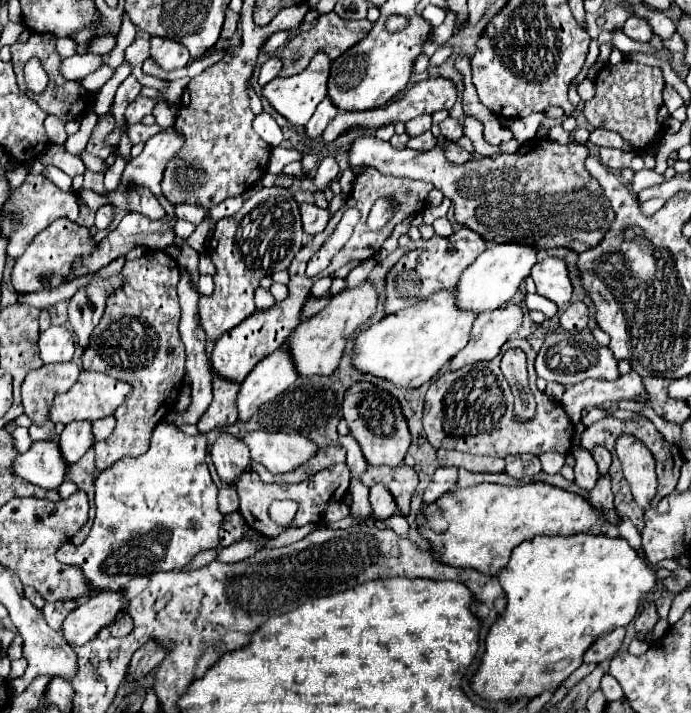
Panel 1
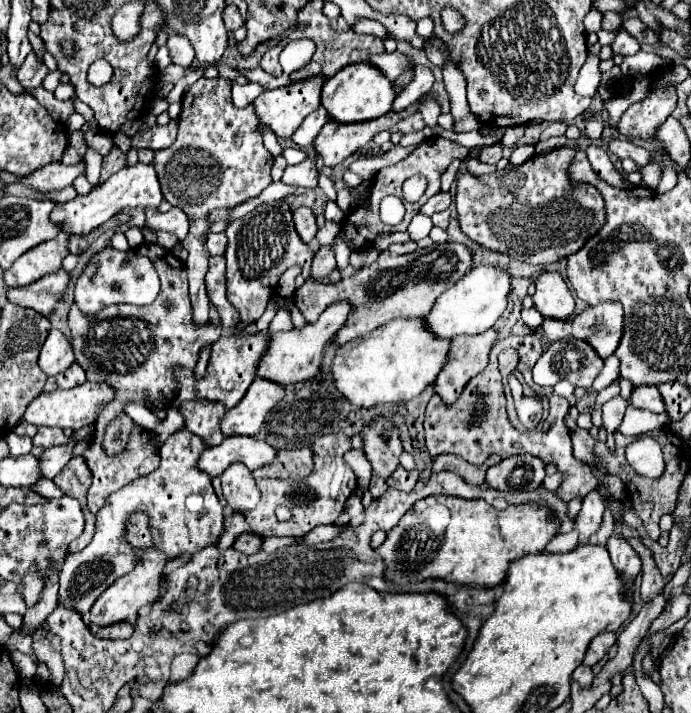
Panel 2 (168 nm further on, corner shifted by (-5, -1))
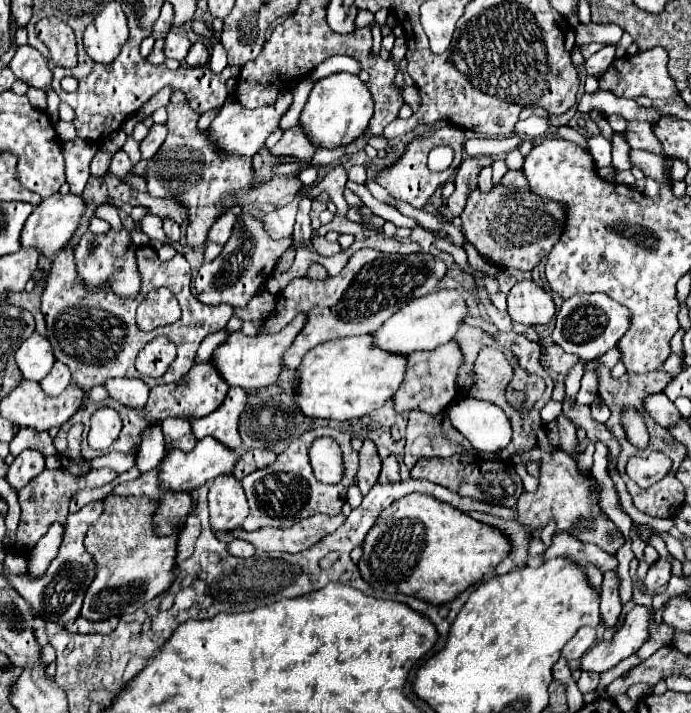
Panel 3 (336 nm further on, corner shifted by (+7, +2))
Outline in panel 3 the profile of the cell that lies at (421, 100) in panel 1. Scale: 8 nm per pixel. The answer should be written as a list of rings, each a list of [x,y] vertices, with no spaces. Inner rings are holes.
[[[294,127],[294,129],[288,129],[282,135],[282,139],[268,151],[274,157],[296,157],[300,161],[310,161],[316,147],[308,141],[308,137],[300,131],[300,127]]]

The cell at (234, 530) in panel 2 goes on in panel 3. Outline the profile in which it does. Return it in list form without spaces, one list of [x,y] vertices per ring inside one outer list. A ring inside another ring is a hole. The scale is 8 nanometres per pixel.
[[[312,515],[304,521],[298,521],[296,525],[288,529],[276,529],[276,527],[264,527],[254,533],[246,533],[242,529],[232,531],[236,537],[250,541],[258,551],[282,551],[282,553],[298,553],[312,545],[316,545],[322,537],[334,533],[346,517],[340,515]]]

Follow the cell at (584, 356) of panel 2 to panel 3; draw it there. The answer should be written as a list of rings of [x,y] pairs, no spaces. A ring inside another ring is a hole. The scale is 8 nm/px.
[[[550,343],[550,345],[546,345],[546,357],[544,357],[544,361],[546,361],[546,365],[548,365],[552,371],[566,375],[568,369],[578,361],[578,357],[566,353],[560,345]]]

